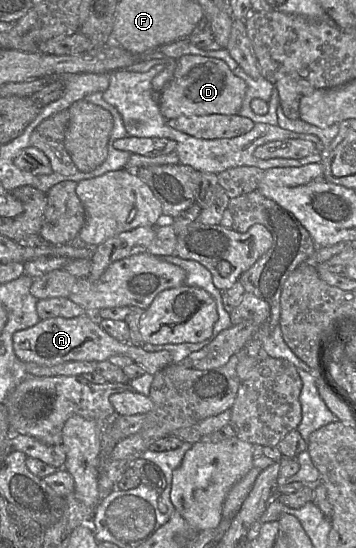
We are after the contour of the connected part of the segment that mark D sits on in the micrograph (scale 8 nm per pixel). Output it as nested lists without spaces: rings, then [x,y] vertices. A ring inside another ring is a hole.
[[[187,54],[176,62],[173,79],[158,94],[160,112],[167,120],[180,116],[238,114],[247,90],[244,80],[237,77],[221,59]]]

